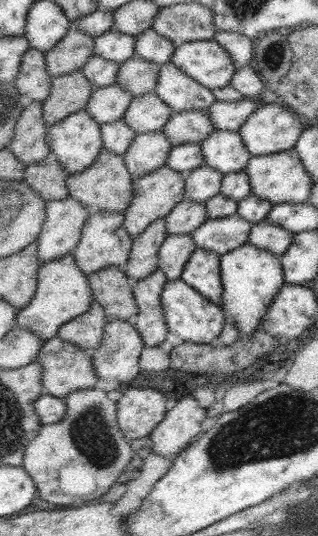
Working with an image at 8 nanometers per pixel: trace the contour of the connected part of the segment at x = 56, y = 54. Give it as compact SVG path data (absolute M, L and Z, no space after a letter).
M72 25L54 48L44 54L46 70L52 78L81 71L93 56L93 37L82 34Z

